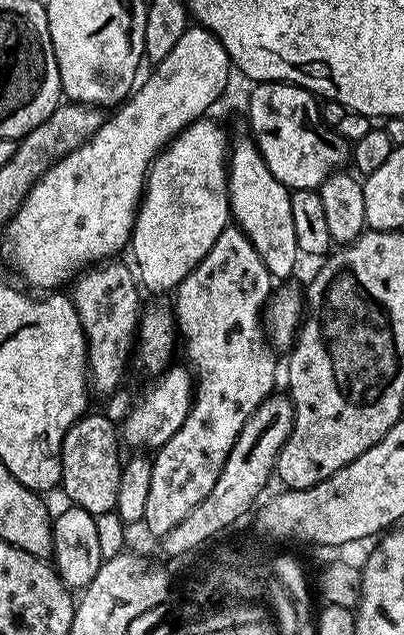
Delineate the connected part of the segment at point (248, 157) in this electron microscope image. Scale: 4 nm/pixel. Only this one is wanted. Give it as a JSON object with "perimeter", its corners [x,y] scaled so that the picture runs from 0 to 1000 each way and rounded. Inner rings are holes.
{"perimeter":[[[601,217],[564,239],[564,288],[569,293],[569,332],[587,357],[619,376],[644,400],[671,436],[718,435],[743,411],[733,387],[733,361],[723,356],[720,298],[708,296],[663,268],[639,231]]]}

